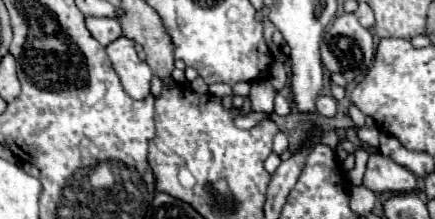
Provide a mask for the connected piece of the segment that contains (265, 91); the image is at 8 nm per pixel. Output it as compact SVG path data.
M259 80L251 84L251 92L249 92L249 100L251 100L251 108L255 112L273 112L273 98L275 98L275 90L267 80Z

